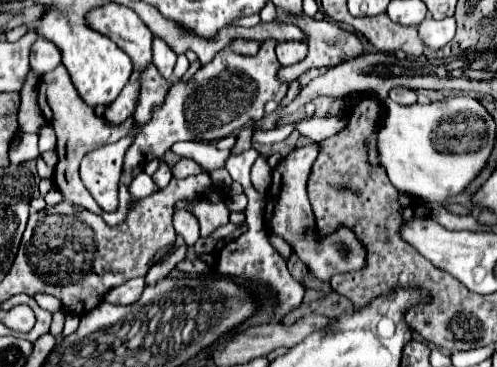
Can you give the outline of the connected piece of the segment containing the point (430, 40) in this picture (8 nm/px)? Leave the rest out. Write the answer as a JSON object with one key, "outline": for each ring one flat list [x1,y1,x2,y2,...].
{"outline":[[426,17,420,25,418,25,418,35,422,39,422,43,428,47,428,49,440,49,444,47,448,41,452,41,454,37,454,31,456,31,456,23,454,23,454,17,446,17,446,19,432,19,432,17]]}

